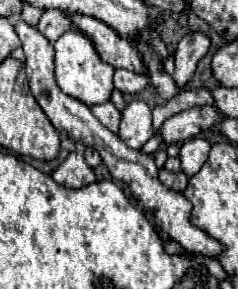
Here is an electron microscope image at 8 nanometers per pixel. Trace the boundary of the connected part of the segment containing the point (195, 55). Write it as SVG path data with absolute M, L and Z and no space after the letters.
M202 31L186 33L182 37L182 41L178 43L178 49L174 53L174 59L176 59L174 81L176 81L176 85L184 85L192 77L196 63L208 53L210 43L212 43L210 37Z

